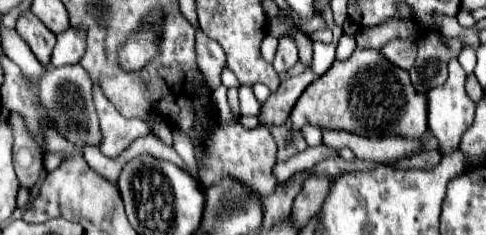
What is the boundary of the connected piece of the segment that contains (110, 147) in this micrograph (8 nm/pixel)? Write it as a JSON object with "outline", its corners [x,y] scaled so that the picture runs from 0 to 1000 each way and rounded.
{"outline":[[[191,362],[191,438],[195,438],[200,489],[208,515],[212,591],[200,626],[212,660],[245,668],[245,651],[257,643],[270,617],[270,600],[311,566],[311,549],[302,540],[298,515],[290,515],[290,506],[274,515],[274,506],[249,498],[249,481],[233,447],[224,447],[224,430],[212,404],[204,362]]]}

